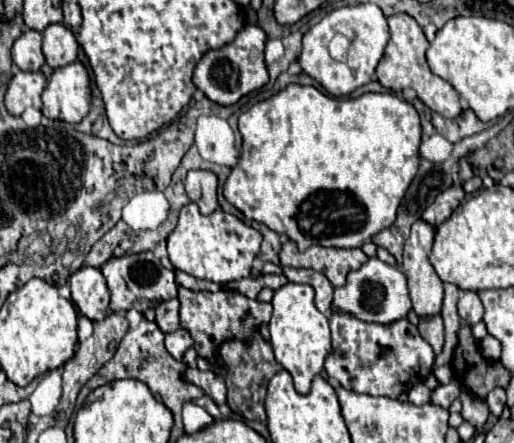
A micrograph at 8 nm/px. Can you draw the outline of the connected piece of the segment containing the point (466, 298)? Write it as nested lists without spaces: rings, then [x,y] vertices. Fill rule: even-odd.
[[[465,291],[463,297],[459,299],[459,317],[461,317],[461,323],[469,327],[473,327],[483,319],[483,305],[475,291]]]

